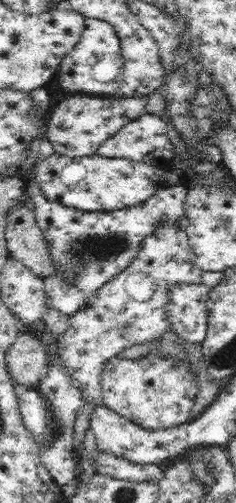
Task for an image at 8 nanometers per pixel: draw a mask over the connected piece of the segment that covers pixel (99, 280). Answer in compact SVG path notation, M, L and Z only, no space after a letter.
M46 136L44 138L34 138L34 142L28 144L27 170L29 170L29 175L26 176L24 190L26 196L29 196L32 200L36 222L48 243L53 265L55 266L55 271L44 278L45 293L48 297L47 306L72 316L72 314L84 308L84 304L88 304L100 286L106 284L108 280L112 280L116 274L120 274L124 268L128 268L136 260L142 240L154 233L160 224L179 225L184 229L187 227L188 217L186 217L186 209L184 209L184 198L186 198L188 188L183 185L162 186L146 202L123 209L88 212L74 207L67 207L48 200L43 195L39 185L35 183L33 176L34 169L54 152L54 147Z

